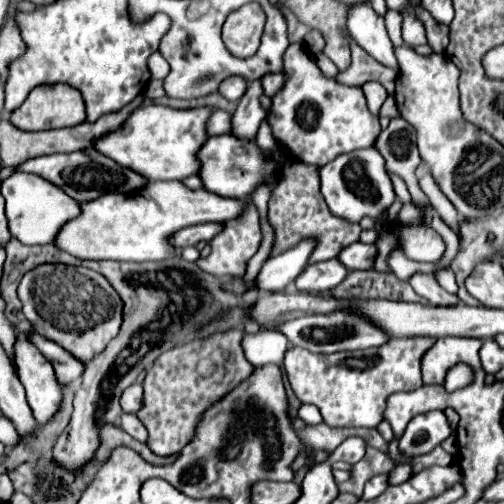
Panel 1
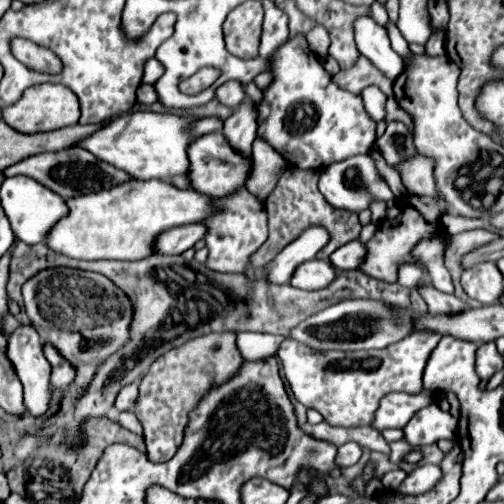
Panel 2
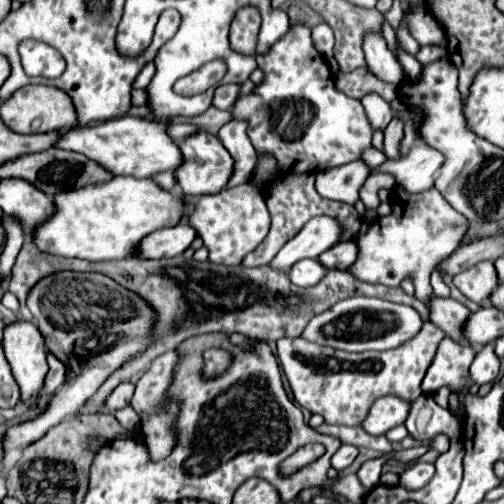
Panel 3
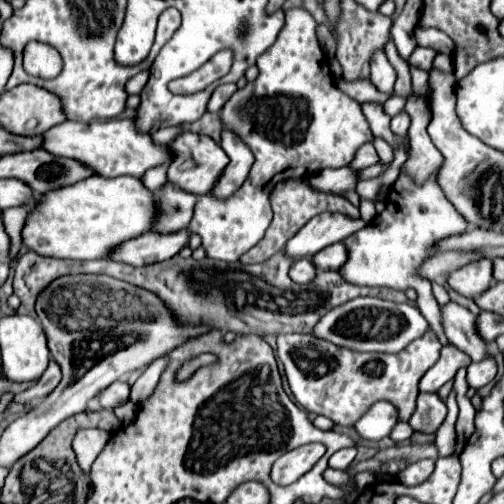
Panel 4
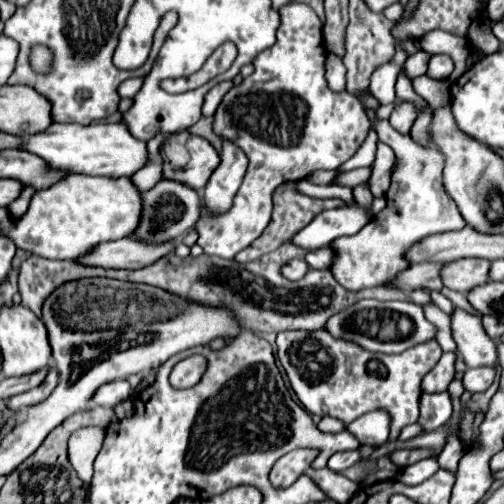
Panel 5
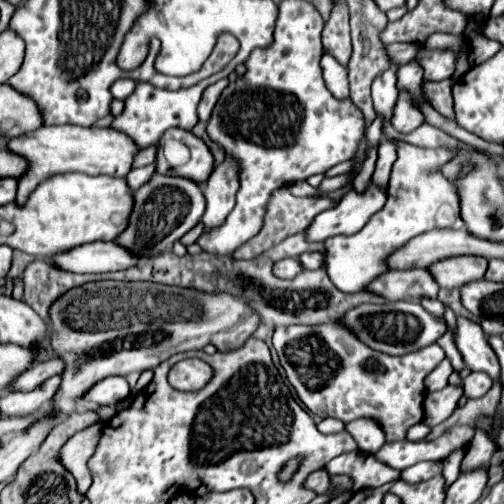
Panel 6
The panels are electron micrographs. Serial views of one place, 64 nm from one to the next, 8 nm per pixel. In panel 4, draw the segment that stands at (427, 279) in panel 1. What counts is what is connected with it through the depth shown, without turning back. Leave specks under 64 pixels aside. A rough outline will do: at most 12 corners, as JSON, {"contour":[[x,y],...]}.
{"contour":[[456,302],[442,306],[448,340],[472,362],[492,356],[476,316]]}

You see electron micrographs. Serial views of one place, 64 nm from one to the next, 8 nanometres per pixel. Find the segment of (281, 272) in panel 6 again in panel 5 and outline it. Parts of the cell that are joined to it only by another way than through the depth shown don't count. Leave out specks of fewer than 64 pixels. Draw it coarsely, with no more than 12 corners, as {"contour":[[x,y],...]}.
{"contour":[[302,258],[284,264],[282,276],[300,280],[308,272]]}

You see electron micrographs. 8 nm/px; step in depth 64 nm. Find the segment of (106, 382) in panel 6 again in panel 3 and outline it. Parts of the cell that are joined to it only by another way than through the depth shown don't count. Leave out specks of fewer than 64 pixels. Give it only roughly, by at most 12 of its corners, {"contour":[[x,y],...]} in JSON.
{"contour":[[132,382],[118,384],[106,408],[128,406],[134,394]]}

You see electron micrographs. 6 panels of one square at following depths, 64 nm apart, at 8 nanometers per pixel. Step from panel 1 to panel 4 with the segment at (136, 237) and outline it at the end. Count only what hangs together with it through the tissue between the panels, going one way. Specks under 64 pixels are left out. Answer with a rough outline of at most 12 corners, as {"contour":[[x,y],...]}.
{"contour":[[134,176],[42,194],[22,228],[40,256],[98,260],[148,232]]}

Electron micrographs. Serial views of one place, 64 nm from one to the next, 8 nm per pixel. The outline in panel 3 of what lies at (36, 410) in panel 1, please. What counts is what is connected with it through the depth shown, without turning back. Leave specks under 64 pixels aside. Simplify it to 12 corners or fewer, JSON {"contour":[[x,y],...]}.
{"contour":[[32,322],[4,328],[2,348],[22,402],[32,406],[48,372]]}

